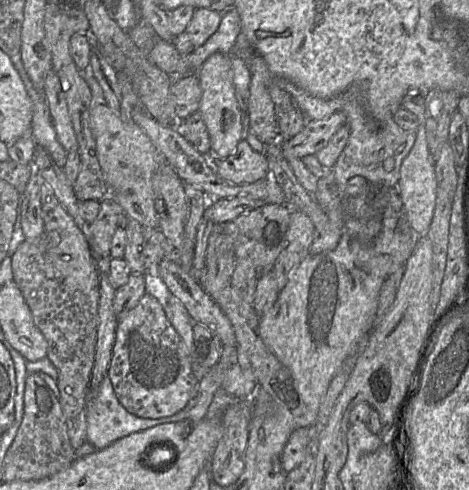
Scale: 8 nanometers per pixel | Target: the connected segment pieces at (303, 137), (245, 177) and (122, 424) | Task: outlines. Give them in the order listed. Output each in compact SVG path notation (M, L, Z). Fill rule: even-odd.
M335 112L326 119L306 120L298 134L283 142L278 141L282 156L287 160L290 157L302 159L315 155L345 123L346 116L343 112Z
M245 138L239 141L232 155L224 159L214 158L213 167L221 179L235 185L255 183L270 175L266 154L253 150Z
M106 375L104 379L102 380L98 389L90 389L90 384L88 387L88 392L86 396L87 442L91 443L96 450L101 450L111 445L115 441L123 437L126 437L132 433L143 431L159 424L170 423L171 421L164 422L164 419L174 417L178 414L179 412L172 416L167 416L167 417L158 418L158 419L141 418L134 414L131 414L121 405L119 400L117 399L111 380L108 377L108 375Z

